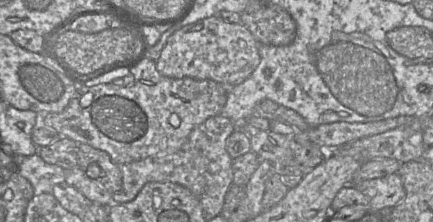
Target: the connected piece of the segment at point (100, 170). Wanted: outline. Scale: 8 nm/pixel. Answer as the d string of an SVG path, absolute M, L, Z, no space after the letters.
M79 144L78 167L109 193L115 194L122 189L123 176L121 167L115 164L105 151L88 144Z

